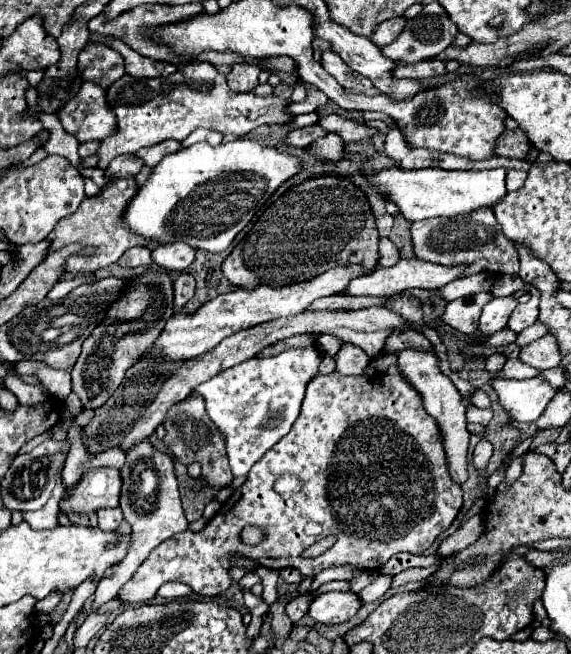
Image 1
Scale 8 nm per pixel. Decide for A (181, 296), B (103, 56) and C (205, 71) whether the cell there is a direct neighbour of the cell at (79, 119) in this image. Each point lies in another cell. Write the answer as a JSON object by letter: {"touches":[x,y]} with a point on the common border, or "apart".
{"A":"apart","B":{"touches":[94,83]},"C":{"touches":[114,115]}}

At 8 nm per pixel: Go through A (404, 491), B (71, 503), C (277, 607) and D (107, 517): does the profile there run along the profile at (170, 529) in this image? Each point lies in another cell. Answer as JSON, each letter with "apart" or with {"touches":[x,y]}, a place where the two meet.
{"A":{"touches":[148,556]},"B":{"touches":[121,486]},"C":"apart","D":{"touches":[122,512]}}

